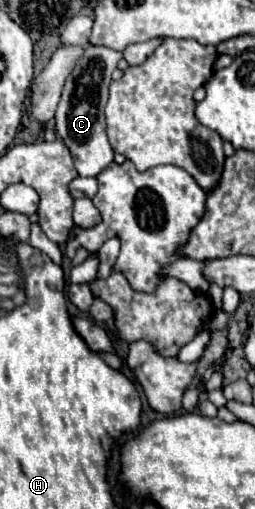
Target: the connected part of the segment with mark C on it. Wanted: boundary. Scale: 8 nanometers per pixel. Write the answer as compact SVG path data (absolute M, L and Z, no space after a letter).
M86 46L84 56L80 56L74 64L74 70L66 78L62 98L56 110L56 134L72 152L76 170L80 176L98 176L114 160L114 150L106 136L104 122L104 106L108 102L108 86L112 82L112 72L116 70L120 52L104 48L104 46Z

